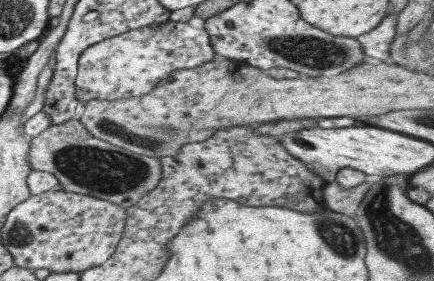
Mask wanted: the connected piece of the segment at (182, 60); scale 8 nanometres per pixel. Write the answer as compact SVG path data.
M172 21L154 24L141 29L134 29L114 38L104 39L85 49L78 59L75 77L75 94L77 100L86 104L91 99L120 99L140 97L150 93L163 79L177 69L190 69L213 61L214 48L210 35L204 29L195 29L187 23Z

